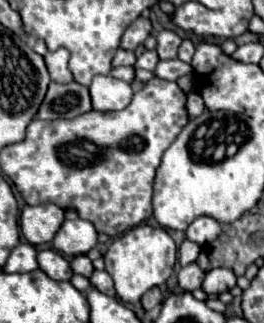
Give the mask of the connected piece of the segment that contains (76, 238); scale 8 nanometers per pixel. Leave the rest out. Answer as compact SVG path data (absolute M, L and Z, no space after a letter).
M65 220L53 238L53 246L65 256L87 254L97 244L97 230L89 220Z

